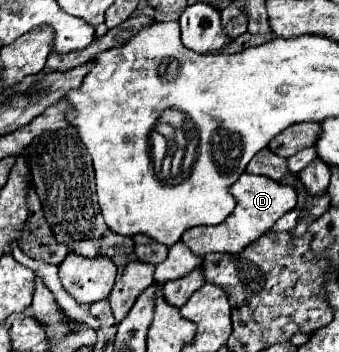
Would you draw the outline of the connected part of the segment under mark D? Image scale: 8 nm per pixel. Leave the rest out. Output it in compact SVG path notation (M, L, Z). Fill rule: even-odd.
M243 173L233 185L231 185L231 195L237 199L235 209L231 211L231 217L227 221L211 227L211 225L201 225L195 229L189 229L183 233L181 241L195 253L195 255L207 255L213 251L225 251L225 253L239 253L243 251L249 243L259 239L283 213L291 211L297 201L295 201L295 189L291 185L281 185L277 181L271 181L269 177L263 175L249 175Z

